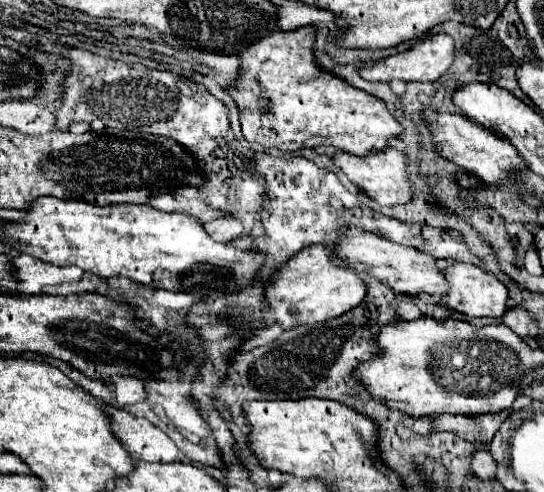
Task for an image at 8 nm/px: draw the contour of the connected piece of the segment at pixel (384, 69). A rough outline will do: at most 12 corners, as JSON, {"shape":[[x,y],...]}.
{"shape":[[429,35],[403,53],[363,63],[367,81],[435,81],[453,61],[453,39]]}

